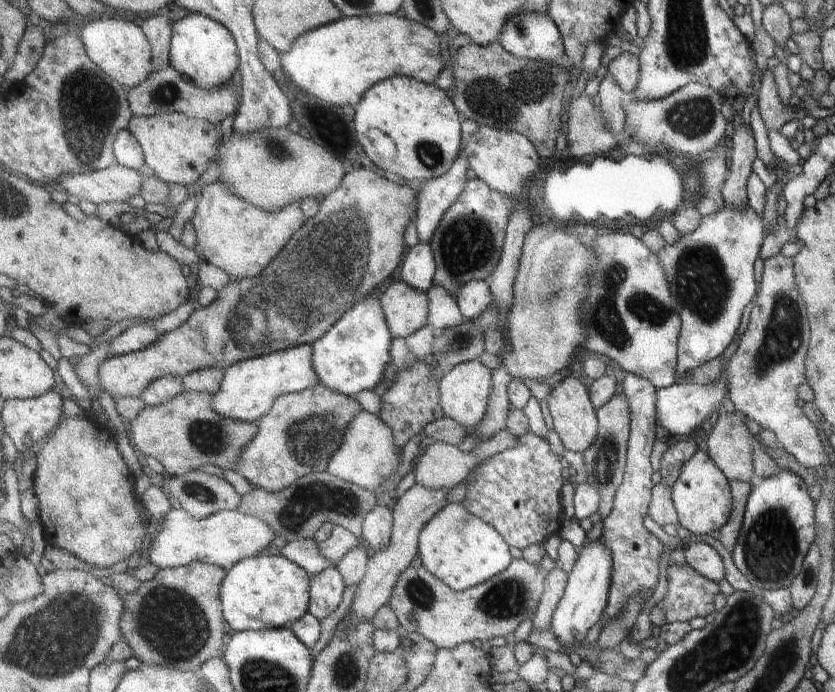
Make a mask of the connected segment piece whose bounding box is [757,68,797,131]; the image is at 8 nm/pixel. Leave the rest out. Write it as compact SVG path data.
M769 68L762 72L760 80L760 94L758 94L758 104L760 117L766 129L779 131L787 122L796 118L789 110L788 106L782 104L776 88L773 72Z

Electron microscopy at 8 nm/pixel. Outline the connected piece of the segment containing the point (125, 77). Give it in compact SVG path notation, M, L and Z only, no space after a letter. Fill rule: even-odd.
M102 18L90 22L83 30L81 38L84 39L89 56L94 62L128 89L141 86L155 72L153 46L148 42L140 21Z

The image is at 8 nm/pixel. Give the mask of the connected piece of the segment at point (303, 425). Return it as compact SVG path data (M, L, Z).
M326 384L278 398L274 410L257 422L260 434L242 454L236 472L257 488L278 494L300 478L329 472L330 462L342 450L350 426L362 412L366 410L355 397L331 390Z

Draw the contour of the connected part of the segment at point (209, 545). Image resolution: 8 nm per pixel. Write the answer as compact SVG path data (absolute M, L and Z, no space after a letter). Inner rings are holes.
M173 508L161 524L158 536L151 541L145 557L160 569L176 569L204 562L229 572L246 558L266 550L276 538L277 534L268 522L240 510L221 511L206 519L196 519L184 509Z

